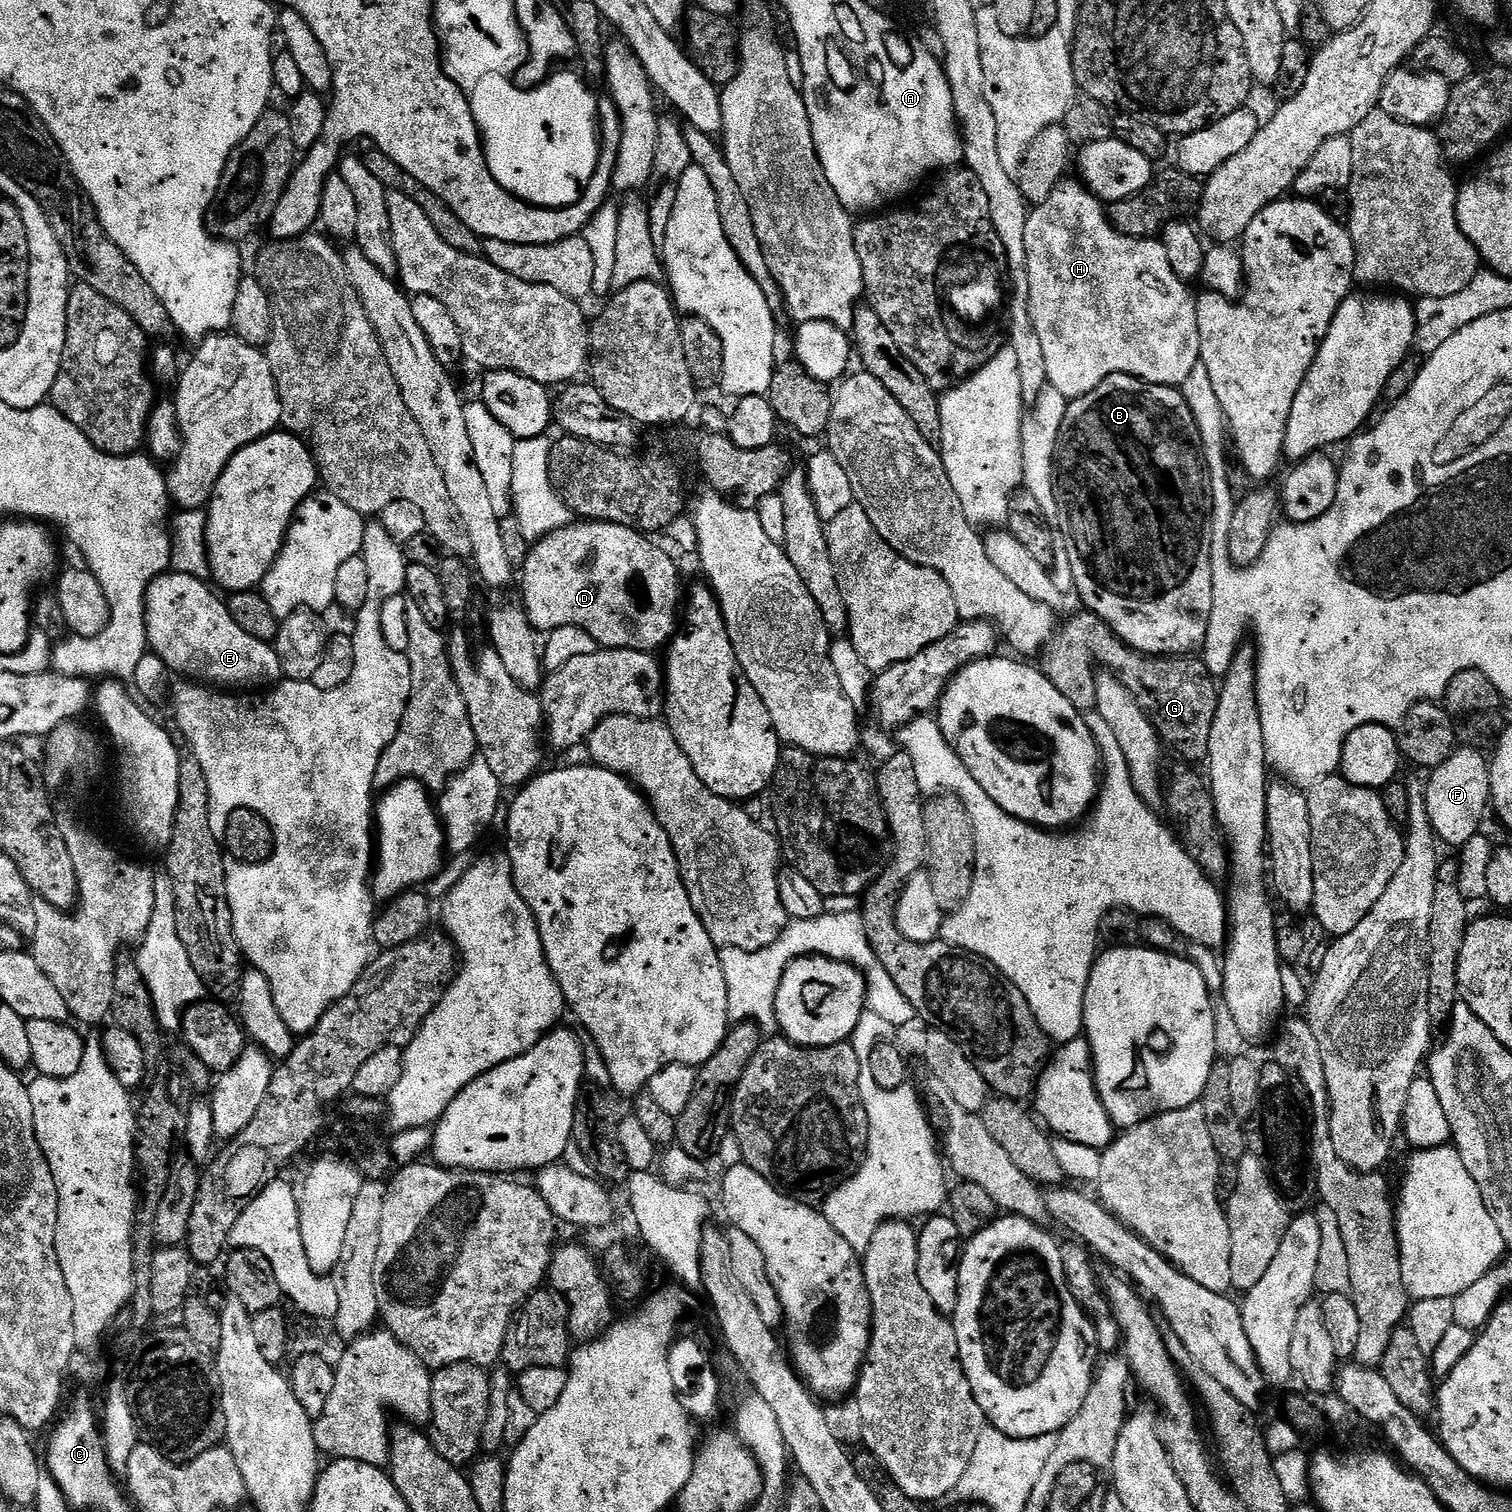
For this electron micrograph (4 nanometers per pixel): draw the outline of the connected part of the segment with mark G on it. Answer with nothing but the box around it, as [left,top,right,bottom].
[1038,610,1220,761]

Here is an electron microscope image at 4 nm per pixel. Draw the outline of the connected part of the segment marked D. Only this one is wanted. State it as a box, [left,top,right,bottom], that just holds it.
[520,520,682,653]

